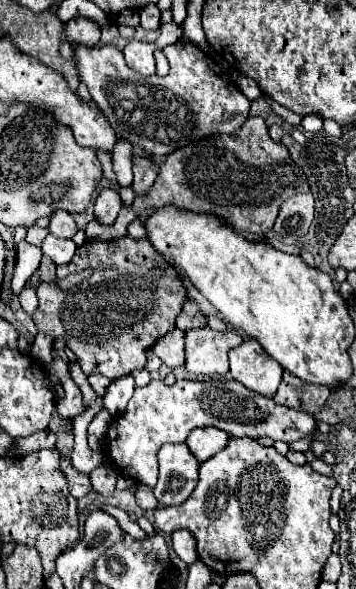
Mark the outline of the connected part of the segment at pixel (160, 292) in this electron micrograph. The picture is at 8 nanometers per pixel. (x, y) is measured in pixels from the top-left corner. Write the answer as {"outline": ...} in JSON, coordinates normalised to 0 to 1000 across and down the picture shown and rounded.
{"outline":[[[354,399],[315,413],[242,409],[230,419],[213,423],[197,447],[163,450],[157,457],[163,470],[191,470],[202,463],[236,463],[236,474],[202,491],[169,491],[152,480],[112,480],[101,487],[107,525],[96,528],[90,542],[107,555],[107,569],[96,582],[101,593],[90,593],[90,606],[124,620],[129,579],[140,582],[152,576],[174,576],[202,593],[242,637],[281,633],[309,647],[320,647],[371,633],[376,626],[399,626],[410,616],[404,596],[438,576],[489,559],[489,542],[506,531],[506,521],[522,508],[522,491],[500,474],[500,460],[489,457],[489,450],[472,447],[421,416],[416,406],[371,406]]]}

